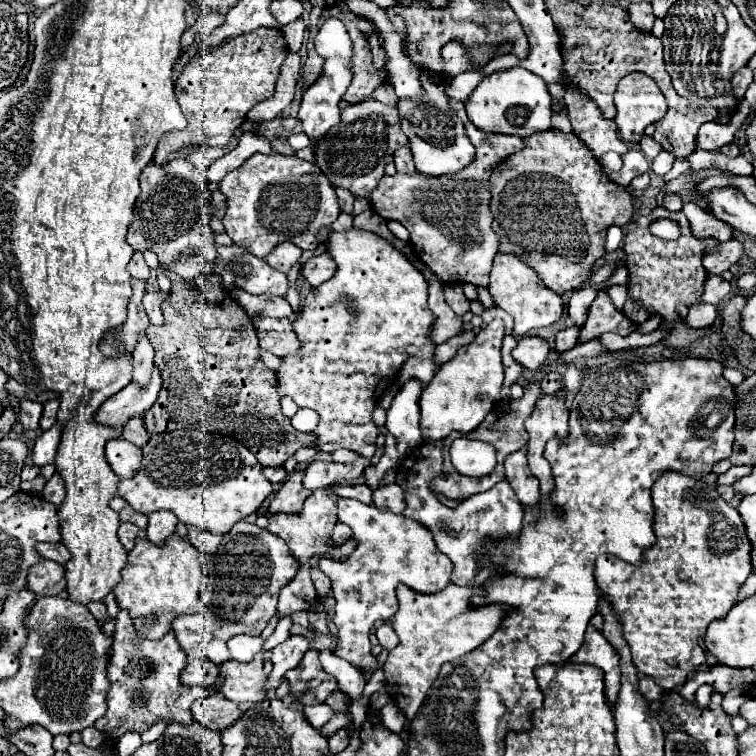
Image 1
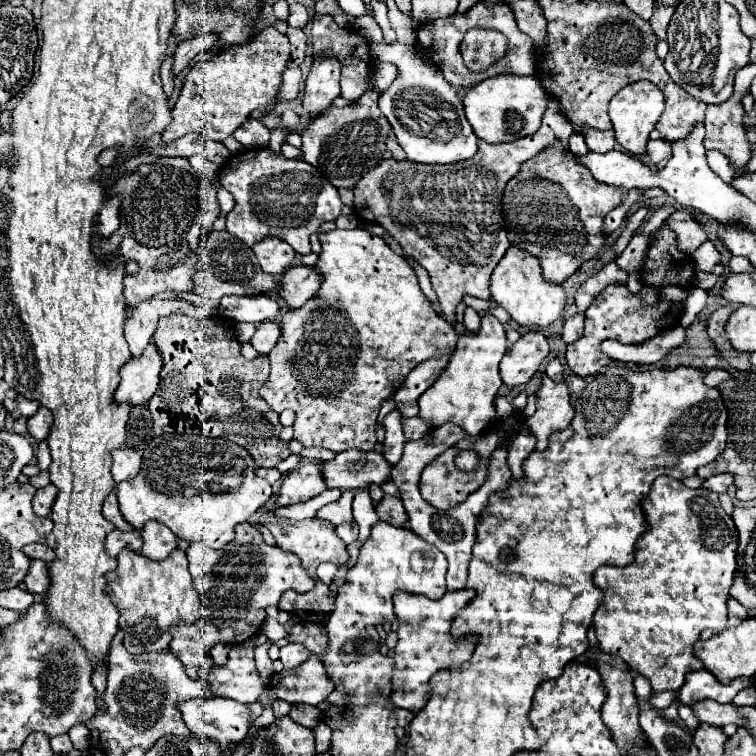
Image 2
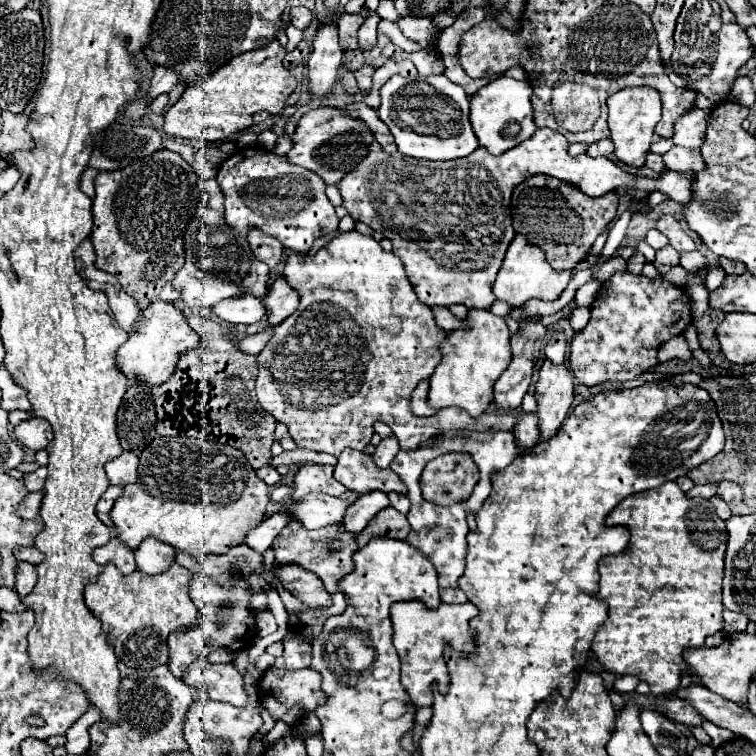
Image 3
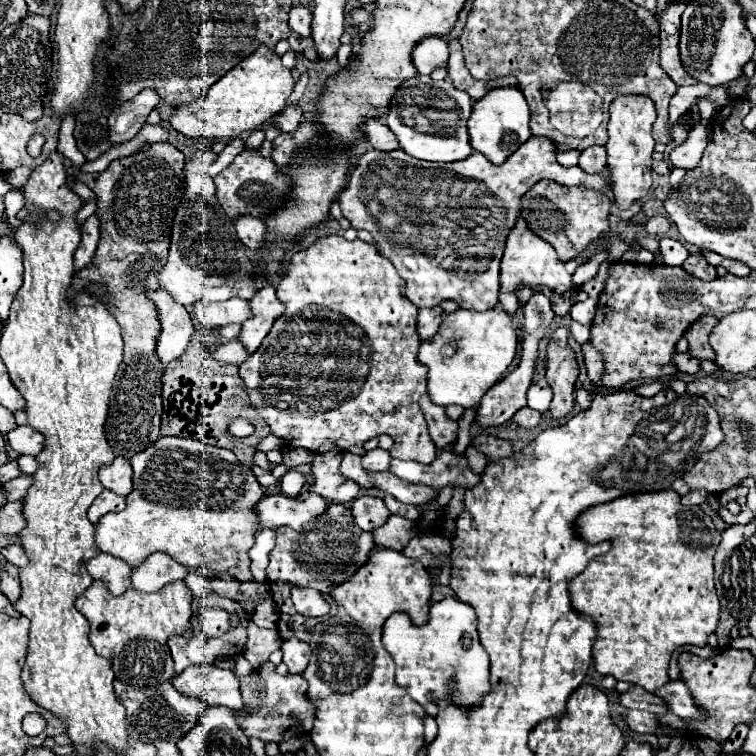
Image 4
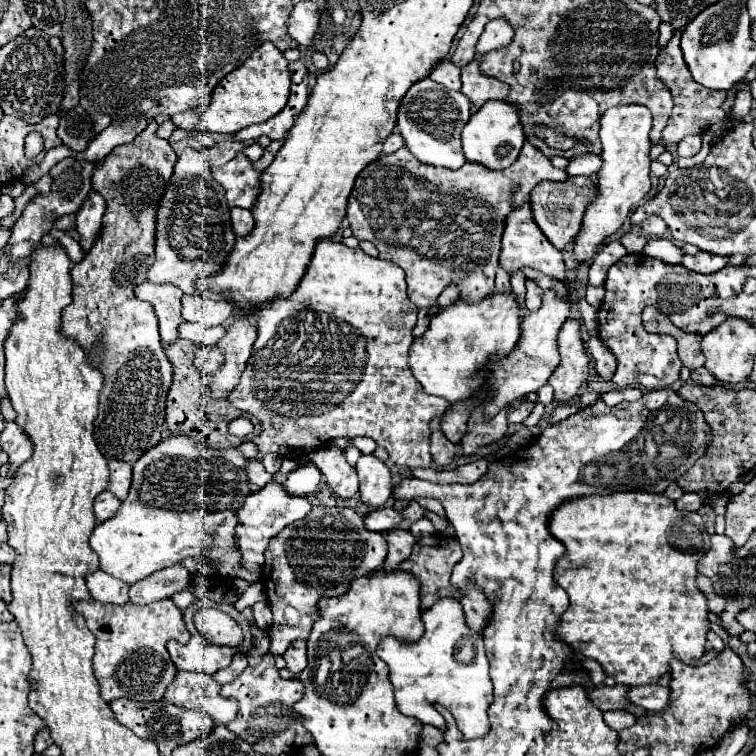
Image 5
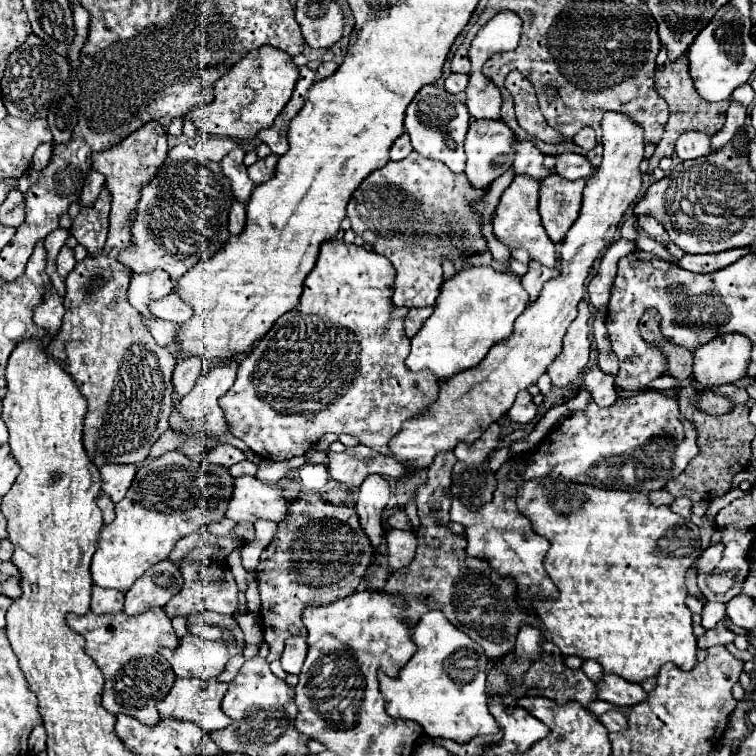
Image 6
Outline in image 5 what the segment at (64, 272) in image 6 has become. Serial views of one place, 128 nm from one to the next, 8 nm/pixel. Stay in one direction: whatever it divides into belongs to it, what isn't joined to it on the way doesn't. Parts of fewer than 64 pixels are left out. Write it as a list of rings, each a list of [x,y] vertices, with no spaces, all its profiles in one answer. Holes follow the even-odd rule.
[[[55,218],[54,226],[52,230],[50,230],[49,234],[55,238],[60,244],[62,244],[62,248],[66,250],[66,256],[68,256],[68,260],[72,262],[72,264],[78,264],[82,258],[84,258],[84,250],[80,248],[80,244],[76,242],[76,240],[72,240],[68,234],[60,231],[56,227],[56,222],[59,218]]]

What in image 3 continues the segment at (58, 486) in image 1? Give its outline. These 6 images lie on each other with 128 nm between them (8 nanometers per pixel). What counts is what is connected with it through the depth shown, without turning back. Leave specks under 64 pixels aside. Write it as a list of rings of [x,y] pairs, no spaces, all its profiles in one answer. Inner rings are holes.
[[[30,492],[22,502],[20,502],[20,508],[16,508],[16,514],[20,518],[26,518],[26,520],[36,520],[38,518],[38,512],[40,512],[40,504],[42,504],[42,496],[44,492]]]

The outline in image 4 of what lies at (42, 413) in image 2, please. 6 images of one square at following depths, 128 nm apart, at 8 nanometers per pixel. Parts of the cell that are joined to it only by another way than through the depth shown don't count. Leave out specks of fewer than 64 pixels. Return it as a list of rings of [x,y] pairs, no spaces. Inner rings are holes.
[[[24,424],[14,428],[12,432],[8,432],[8,444],[14,452],[18,454],[30,454],[36,456],[38,452],[42,452],[44,448],[44,436],[40,432],[36,432],[32,426]]]

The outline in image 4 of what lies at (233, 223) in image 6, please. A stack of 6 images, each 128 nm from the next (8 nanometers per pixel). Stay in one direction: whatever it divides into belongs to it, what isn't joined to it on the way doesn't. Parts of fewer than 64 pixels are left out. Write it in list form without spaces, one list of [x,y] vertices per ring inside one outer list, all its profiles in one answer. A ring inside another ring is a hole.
[[[242,216],[240,220],[236,220],[236,232],[240,236],[240,240],[256,252],[256,248],[262,244],[264,234],[266,234],[266,224],[262,220],[256,220],[254,216]]]

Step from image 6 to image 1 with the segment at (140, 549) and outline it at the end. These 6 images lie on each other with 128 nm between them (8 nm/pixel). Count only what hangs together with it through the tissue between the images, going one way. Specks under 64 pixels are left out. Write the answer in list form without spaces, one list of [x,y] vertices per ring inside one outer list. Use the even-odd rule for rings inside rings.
[[[174,430],[154,434],[142,452],[140,472],[118,484],[118,494],[140,514],[170,510],[188,528],[226,534],[238,520],[254,514],[272,492],[256,456],[230,436]]]

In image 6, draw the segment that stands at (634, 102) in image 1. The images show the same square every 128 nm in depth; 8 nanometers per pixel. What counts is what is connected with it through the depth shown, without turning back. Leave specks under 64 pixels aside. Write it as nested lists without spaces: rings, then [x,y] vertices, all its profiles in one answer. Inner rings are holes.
[[[606,112],[604,120],[602,120],[602,132],[604,132],[602,134],[602,144],[604,144],[602,164],[596,170],[596,174],[592,178],[588,178],[586,188],[584,188],[580,216],[564,236],[564,242],[560,248],[560,266],[562,266],[560,276],[554,280],[548,280],[544,284],[540,296],[536,298],[536,302],[530,302],[526,306],[526,310],[516,318],[512,336],[508,336],[508,340],[500,340],[500,344],[494,344],[490,348],[488,356],[476,368],[460,372],[456,376],[450,376],[448,380],[440,380],[438,382],[438,398],[430,404],[430,408],[426,412],[422,412],[420,416],[414,416],[412,420],[406,420],[402,424],[402,430],[390,440],[388,446],[390,446],[392,458],[396,462],[400,462],[408,472],[428,468],[438,452],[454,450],[454,446],[458,442],[472,444],[474,440],[478,440],[478,436],[492,422],[496,422],[500,416],[504,416],[508,412],[508,408],[514,404],[516,394],[520,390],[526,390],[530,384],[536,384],[536,380],[546,372],[550,362],[560,354],[562,338],[564,338],[568,326],[572,324],[572,320],[578,316],[578,302],[584,296],[584,282],[590,274],[590,268],[592,268],[594,260],[612,244],[618,222],[622,220],[628,206],[638,200],[638,194],[642,190],[642,174],[640,174],[638,166],[644,160],[644,132],[640,130],[640,126],[634,124],[624,114],[620,116],[618,112]]]

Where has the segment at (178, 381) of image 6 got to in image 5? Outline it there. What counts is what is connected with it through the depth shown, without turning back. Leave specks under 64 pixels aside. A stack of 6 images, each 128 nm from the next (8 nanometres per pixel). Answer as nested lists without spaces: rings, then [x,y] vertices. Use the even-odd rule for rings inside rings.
[[[204,348],[204,350],[198,350],[194,356],[194,366],[202,376],[214,374],[222,366],[222,362],[224,362],[224,356],[220,354],[218,348]]]

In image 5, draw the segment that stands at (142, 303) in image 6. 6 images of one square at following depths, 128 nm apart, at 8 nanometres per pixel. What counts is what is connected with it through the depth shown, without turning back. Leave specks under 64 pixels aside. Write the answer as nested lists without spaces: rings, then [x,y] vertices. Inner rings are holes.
[[[146,280],[142,284],[136,284],[134,294],[138,300],[146,300],[154,306],[154,312],[158,316],[162,344],[170,346],[172,342],[176,342],[178,324],[182,322],[182,316],[180,316],[182,292],[180,292],[180,288],[176,288],[172,284],[152,284]]]

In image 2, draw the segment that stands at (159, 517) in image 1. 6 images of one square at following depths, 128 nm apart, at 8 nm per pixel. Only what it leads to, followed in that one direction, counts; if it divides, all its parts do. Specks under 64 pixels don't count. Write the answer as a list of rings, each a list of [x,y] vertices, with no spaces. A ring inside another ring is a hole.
[[[148,522],[142,530],[142,554],[150,560],[164,560],[176,548],[176,536],[160,522]]]

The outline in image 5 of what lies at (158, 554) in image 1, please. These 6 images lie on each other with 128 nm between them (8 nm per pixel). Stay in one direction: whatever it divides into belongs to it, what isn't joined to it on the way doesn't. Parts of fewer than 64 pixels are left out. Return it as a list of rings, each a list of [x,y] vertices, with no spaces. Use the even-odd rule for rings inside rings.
[[[170,598],[146,606],[136,606],[132,602],[124,606],[74,602],[74,610],[84,616],[88,630],[96,636],[94,674],[100,682],[102,700],[108,704],[118,698],[128,698],[138,704],[162,700],[168,684],[176,676],[176,666],[170,660],[166,642],[176,640],[186,644],[190,636],[184,626],[182,610],[178,610]]]

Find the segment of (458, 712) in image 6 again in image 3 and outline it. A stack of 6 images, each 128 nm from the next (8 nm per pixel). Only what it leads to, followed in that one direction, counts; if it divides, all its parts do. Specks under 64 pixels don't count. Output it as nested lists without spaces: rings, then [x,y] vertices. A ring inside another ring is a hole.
[[[412,600],[412,602],[396,602],[390,608],[392,640],[402,662],[402,686],[416,706],[432,704],[432,688],[437,687],[441,694],[448,692],[450,677],[444,662],[444,648],[450,646],[452,650],[462,654],[474,652],[476,633],[470,628],[470,620],[476,614],[478,608],[470,602],[466,604],[442,602],[436,610],[428,610],[422,602]]]

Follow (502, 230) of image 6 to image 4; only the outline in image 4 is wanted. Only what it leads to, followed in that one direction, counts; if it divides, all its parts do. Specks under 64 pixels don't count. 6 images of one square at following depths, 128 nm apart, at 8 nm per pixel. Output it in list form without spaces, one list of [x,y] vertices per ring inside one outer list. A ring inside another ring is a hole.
[[[520,216],[516,226],[508,234],[508,240],[506,240],[506,250],[504,250],[502,264],[500,264],[500,286],[502,286],[502,292],[516,292],[518,286],[524,284],[524,282],[530,284],[530,286],[544,284],[550,290],[556,290],[558,294],[564,294],[564,292],[570,290],[572,274],[580,264],[582,264],[582,260],[576,260],[576,258],[568,260],[568,262],[562,262],[556,256],[556,250],[548,242],[544,242],[540,236],[532,234],[528,224]]]

